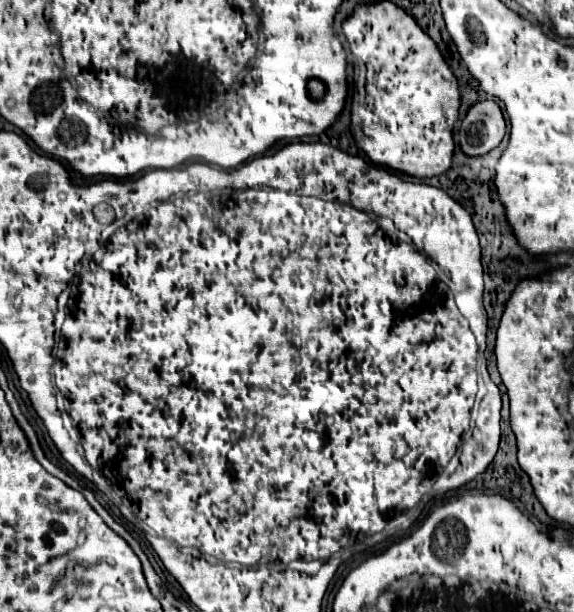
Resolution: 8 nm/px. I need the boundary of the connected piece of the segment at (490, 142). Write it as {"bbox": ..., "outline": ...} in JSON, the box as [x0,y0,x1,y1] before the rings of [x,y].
{"bbox":[455,100,505,158],"outline":[[[485,100],[469,108],[459,126],[455,142],[467,156],[475,158],[493,150],[503,140],[503,136],[505,120],[501,108],[493,100]]]}

